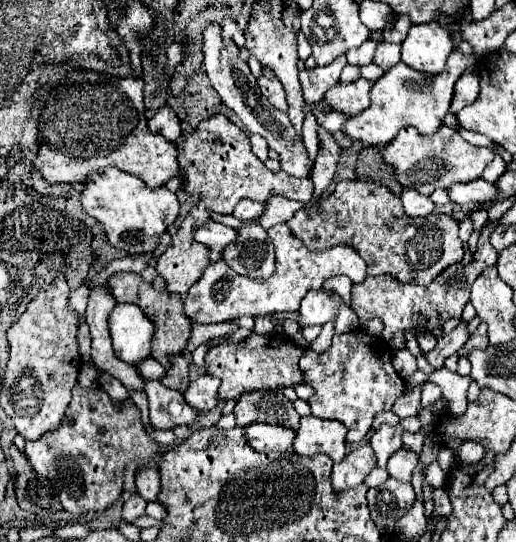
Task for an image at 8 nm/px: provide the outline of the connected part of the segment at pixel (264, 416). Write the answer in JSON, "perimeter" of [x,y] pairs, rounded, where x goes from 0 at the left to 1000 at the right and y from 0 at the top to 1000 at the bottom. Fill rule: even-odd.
{"perimeter":[[[543,720],[473,723],[453,749],[453,768],[461,786],[484,786],[484,779],[558,786],[570,793],[581,786],[578,760]]]}

